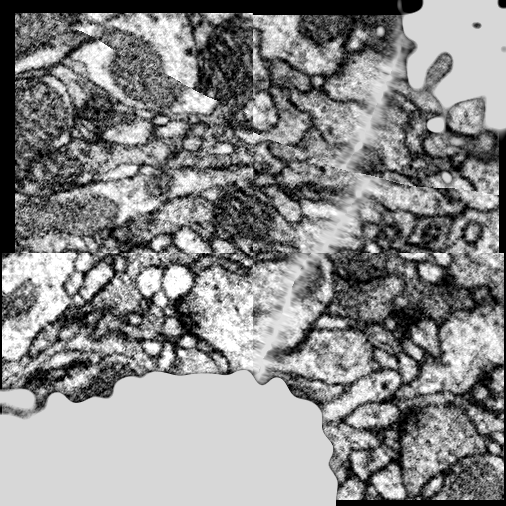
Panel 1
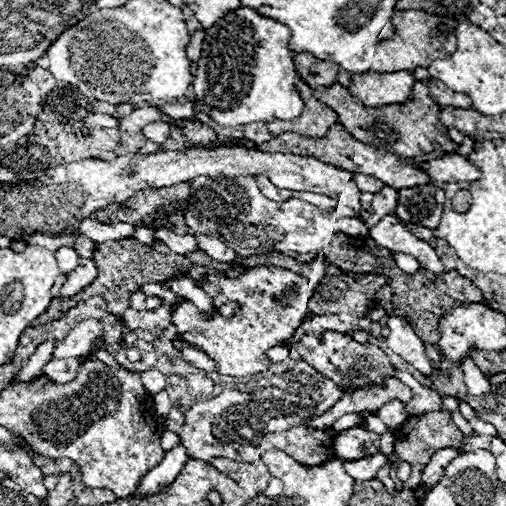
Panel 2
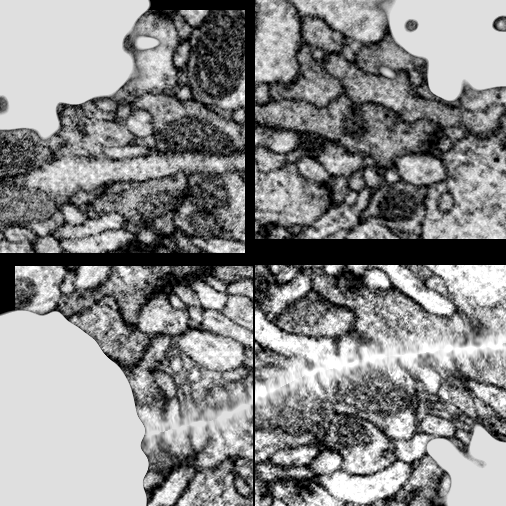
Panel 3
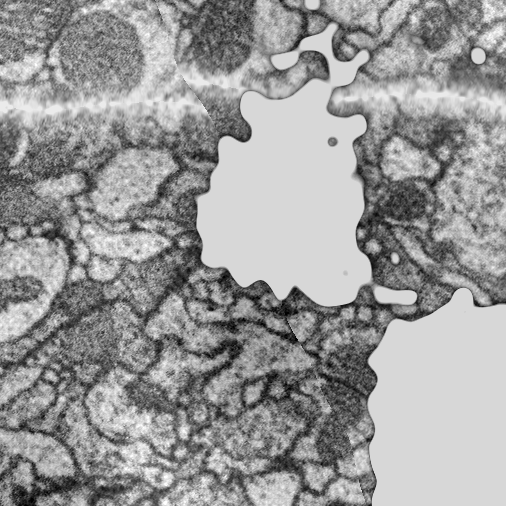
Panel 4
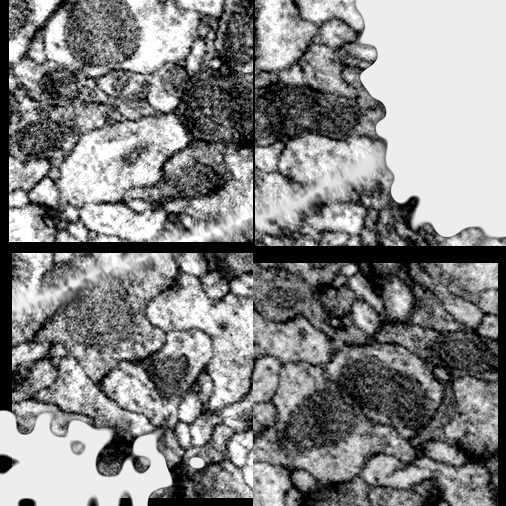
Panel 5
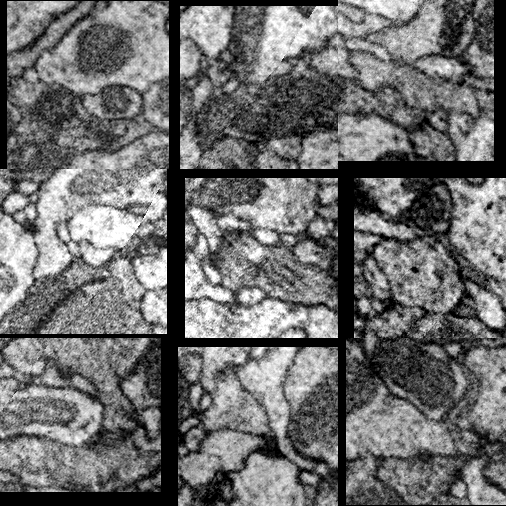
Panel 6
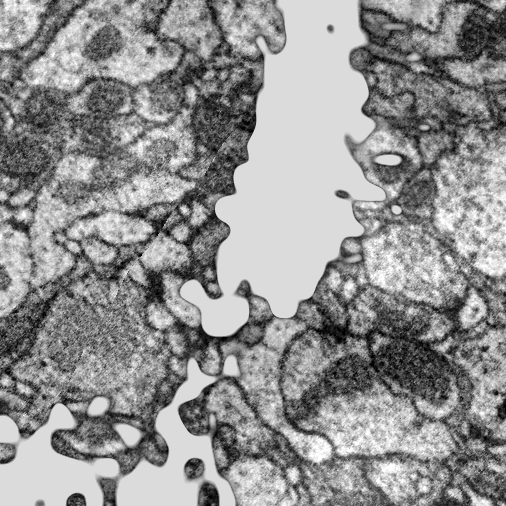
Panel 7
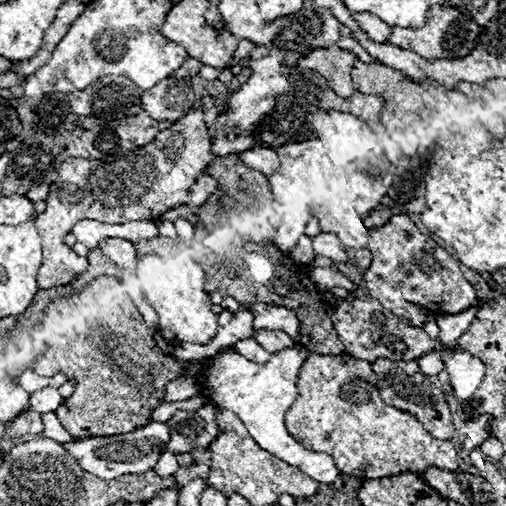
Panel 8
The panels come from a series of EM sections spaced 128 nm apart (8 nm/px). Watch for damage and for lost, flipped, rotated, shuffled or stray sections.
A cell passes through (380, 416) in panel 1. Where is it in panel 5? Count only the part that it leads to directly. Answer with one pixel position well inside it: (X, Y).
(303, 481)

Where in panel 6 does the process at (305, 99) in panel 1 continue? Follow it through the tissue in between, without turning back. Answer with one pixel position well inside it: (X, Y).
(417, 90)

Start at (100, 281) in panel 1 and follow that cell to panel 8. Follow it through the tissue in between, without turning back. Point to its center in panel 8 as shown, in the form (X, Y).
(123, 252)

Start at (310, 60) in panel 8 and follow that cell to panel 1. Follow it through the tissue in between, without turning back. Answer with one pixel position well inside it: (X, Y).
(293, 125)

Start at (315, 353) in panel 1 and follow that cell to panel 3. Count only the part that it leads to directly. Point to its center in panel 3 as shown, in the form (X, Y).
(387, 396)

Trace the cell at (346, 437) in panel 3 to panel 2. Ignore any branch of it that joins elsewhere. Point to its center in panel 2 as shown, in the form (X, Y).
(354, 444)

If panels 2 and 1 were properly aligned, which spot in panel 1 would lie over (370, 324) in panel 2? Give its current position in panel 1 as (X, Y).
(379, 328)

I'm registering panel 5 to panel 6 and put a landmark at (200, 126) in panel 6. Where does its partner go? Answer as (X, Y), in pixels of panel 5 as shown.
(197, 100)

